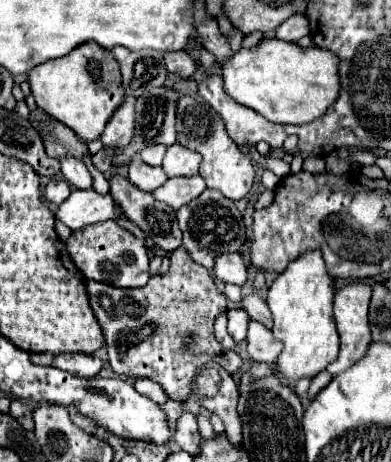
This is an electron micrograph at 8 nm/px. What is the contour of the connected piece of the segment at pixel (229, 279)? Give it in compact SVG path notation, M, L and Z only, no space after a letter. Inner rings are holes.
M226 253L216 259L214 275L224 283L234 283L242 287L248 281L248 267L240 253Z

